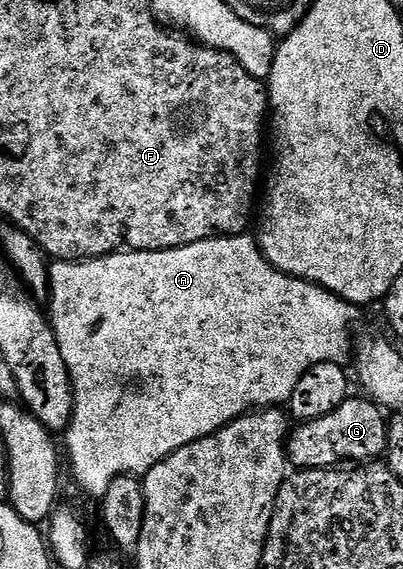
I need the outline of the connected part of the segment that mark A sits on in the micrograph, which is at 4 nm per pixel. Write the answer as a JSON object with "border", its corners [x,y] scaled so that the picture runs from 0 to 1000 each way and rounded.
{"border":[[[605,411],[600,415],[546,415],[529,422],[479,425],[469,432],[422,436],[419,439],[400,439],[397,443],[328,443],[323,439],[308,439],[285,443],[275,450],[253,450],[238,457],[136,460],[129,462],[122,471],[122,522],[124,520],[127,548],[122,547],[122,561],[127,564],[127,578],[136,582],[141,608],[151,608],[151,629],[161,629],[161,643],[171,654],[176,685],[181,689],[181,724],[174,742],[166,743],[161,761],[161,772],[166,772],[166,801],[176,807],[176,830],[186,835],[189,847],[196,849],[221,870],[236,872],[236,875],[251,875],[261,868],[261,861],[270,861],[270,847],[280,847],[280,840],[290,840],[293,837],[352,838],[355,831],[370,828],[380,819],[390,819],[390,812],[400,812],[419,798],[429,798],[439,791],[449,791],[459,784],[469,784],[479,777],[489,777],[499,770],[509,770],[519,763],[548,756],[568,742],[578,742],[593,731],[608,731],[615,724],[650,721],[655,717],[710,712],[715,705],[720,705],[727,685],[737,680],[737,671],[747,671],[747,657],[757,657],[757,650],[767,650],[782,640],[821,633],[831,640],[859,641],[876,619],[871,575],[878,573],[881,561],[888,559],[893,548],[893,543],[883,540],[883,536],[871,534],[864,527],[849,527],[844,520],[831,520],[792,499],[769,499],[764,492],[742,492],[732,485],[720,485],[697,475],[687,475],[653,452],[653,441],[643,438],[635,417],[623,411]]]}

